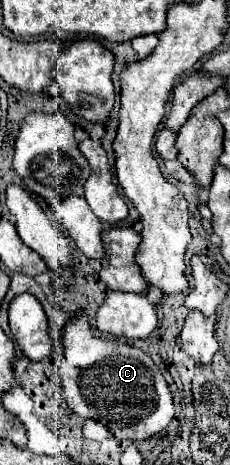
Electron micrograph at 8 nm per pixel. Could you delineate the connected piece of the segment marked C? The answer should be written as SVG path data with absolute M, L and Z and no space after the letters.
M82 312L68 322L62 340L66 354L60 362L60 380L72 412L102 422L118 440L134 442L148 440L170 424L174 416L172 394L148 354L130 348L122 340L96 336Z

